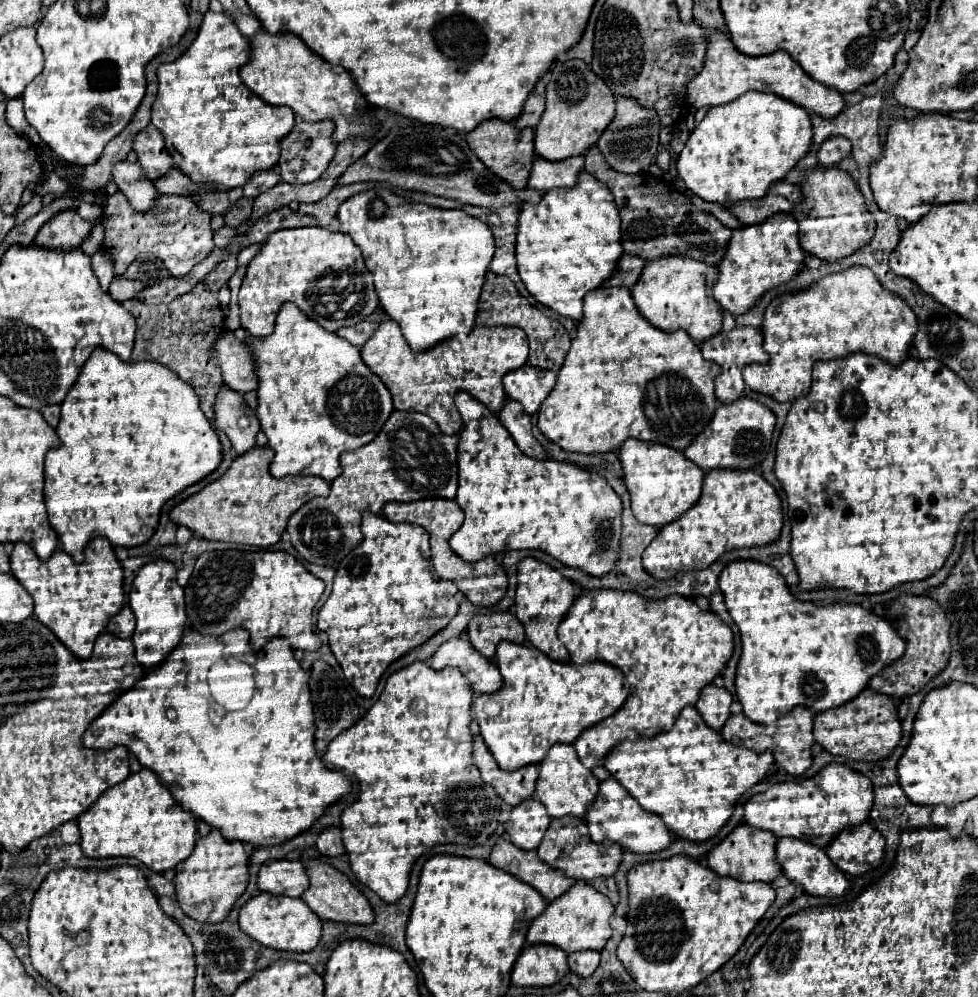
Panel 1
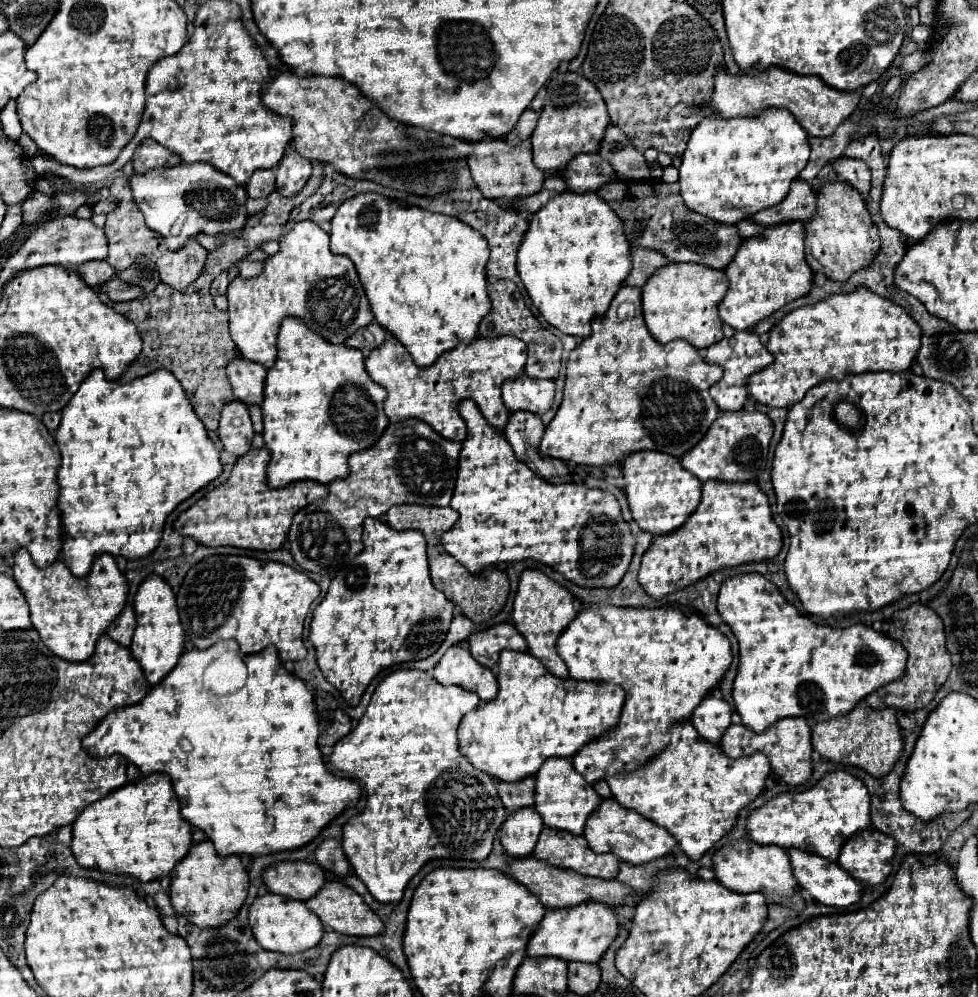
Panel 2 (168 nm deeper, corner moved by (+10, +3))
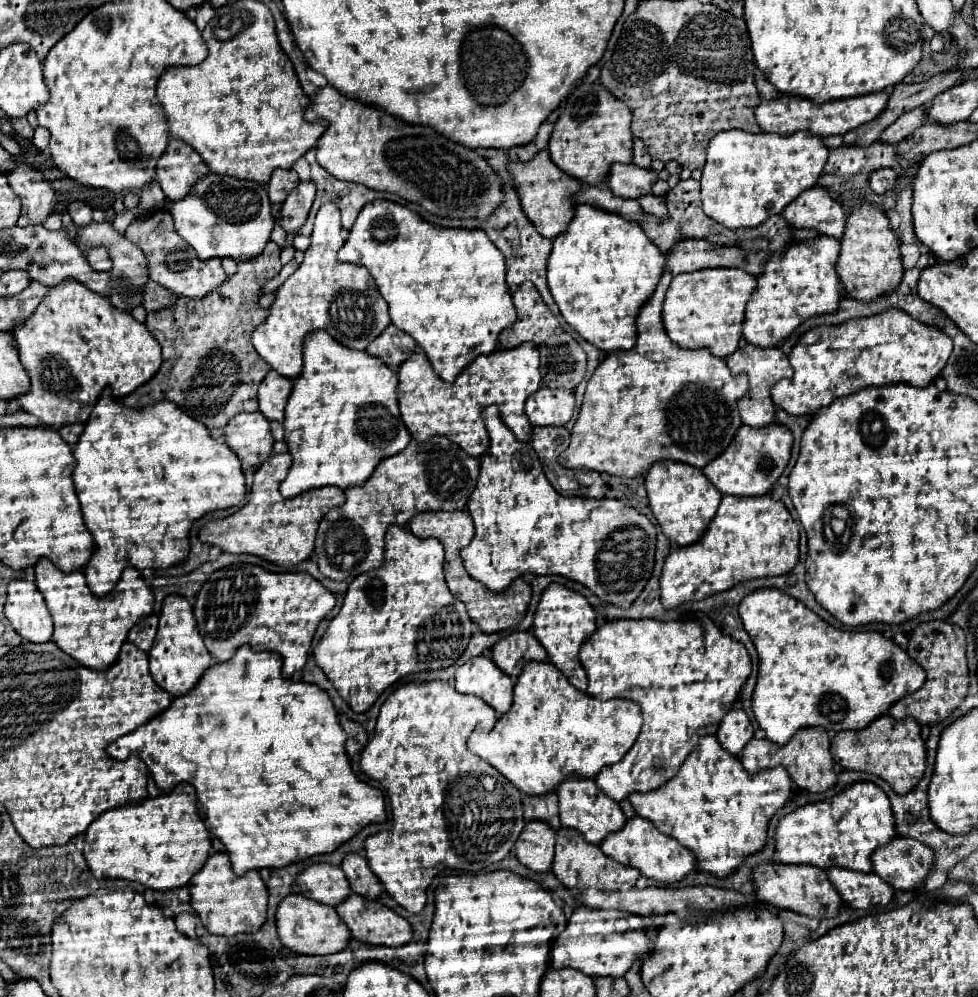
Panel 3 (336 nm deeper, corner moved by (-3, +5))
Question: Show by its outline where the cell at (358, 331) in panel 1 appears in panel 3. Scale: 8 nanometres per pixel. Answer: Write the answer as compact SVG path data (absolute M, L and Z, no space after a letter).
M390 324L374 342L370 342L366 352L370 356L380 358L390 370L396 372L398 366L404 364L410 358L410 354L416 352L416 348L418 348L418 344L412 336L408 336L406 332L402 332Z

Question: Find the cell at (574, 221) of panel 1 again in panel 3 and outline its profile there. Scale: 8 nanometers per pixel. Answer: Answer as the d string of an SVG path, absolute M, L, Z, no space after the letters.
M580 204L576 206L576 216L572 218L570 226L568 226L568 232L566 234L560 234L558 238L554 238L554 248L552 248L552 254L550 254L550 262L548 262L548 286L550 286L550 292L560 308L560 314L564 316L564 320L582 336L586 338L590 344L594 344L598 350L610 354L610 352L616 352L616 350L632 350L632 346L636 344L636 336L638 336L638 330L636 330L636 316L640 312L640 308L650 300L650 296L654 294L660 278L662 278L662 272L664 272L664 252L646 236L646 232L640 228L640 224L636 222L628 222L624 220L622 216L618 214L612 214L612 212L604 212L604 210L598 210L594 206L588 206L588 204Z

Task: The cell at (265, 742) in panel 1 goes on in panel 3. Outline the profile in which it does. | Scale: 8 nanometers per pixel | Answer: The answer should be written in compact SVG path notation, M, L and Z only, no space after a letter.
M242 646L242 650L238 650L238 654L234 654L234 658L230 662L226 662L226 664L222 662L222 664L212 666L202 676L202 682L192 692L188 692L182 698L174 698L170 708L164 710L160 716L152 718L148 724L136 728L134 732L118 738L116 742L112 742L108 746L108 754L114 760L128 760L132 754L136 754L148 766L156 786L162 792L170 792L180 782L188 782L196 788L198 804L200 804L198 806L200 816L208 824L206 828L226 846L226 852L230 856L230 862L232 862L232 868L234 868L236 876L242 876L248 870L284 868L288 864L306 860L306 858L316 856L316 854L330 854L338 846L348 842L354 834L358 834L364 826L386 822L382 792L368 786L366 782L356 778L356 774L352 772L352 766L350 766L348 756L346 756L346 736L344 736L344 730L340 728L338 712L336 712L332 700L316 684L286 680L280 670L282 670L282 658L276 652L254 652L248 646Z

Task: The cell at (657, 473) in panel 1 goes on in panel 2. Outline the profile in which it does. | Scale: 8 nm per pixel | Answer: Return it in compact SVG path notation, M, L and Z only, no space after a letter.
M631 452L623 458L621 470L625 478L625 494L629 500L633 520L639 524L641 530L651 532L653 536L667 534L679 528L701 500L701 482L697 480L697 476L681 468L679 458L669 456L665 452Z

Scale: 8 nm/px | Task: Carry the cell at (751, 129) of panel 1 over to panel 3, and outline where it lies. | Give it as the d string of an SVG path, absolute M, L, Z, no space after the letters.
M726 130L726 132L718 132L712 140L710 140L710 146L708 146L708 160L706 160L706 166L702 170L702 204L704 204L704 212L708 218L712 218L714 222L730 228L730 230L738 230L738 228L756 228L760 226L762 222L766 222L770 216L774 214L780 214L790 202L794 202L804 190L810 190L812 186L816 186L816 180L818 176L822 174L822 168L826 164L826 158L828 158L828 148L824 146L824 142L820 138L810 138L810 134L792 134L790 138L782 138L780 134L768 134L768 132L762 132L762 134L750 134L750 132L744 132L744 130Z

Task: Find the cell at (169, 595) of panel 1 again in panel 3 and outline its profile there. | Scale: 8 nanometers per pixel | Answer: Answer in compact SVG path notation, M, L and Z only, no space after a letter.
M168 596L162 604L158 634L150 650L150 672L154 682L174 698L180 698L188 694L200 682L204 672L214 664L214 658L208 654L202 636L198 634L192 606L188 604L188 600L182 596Z

